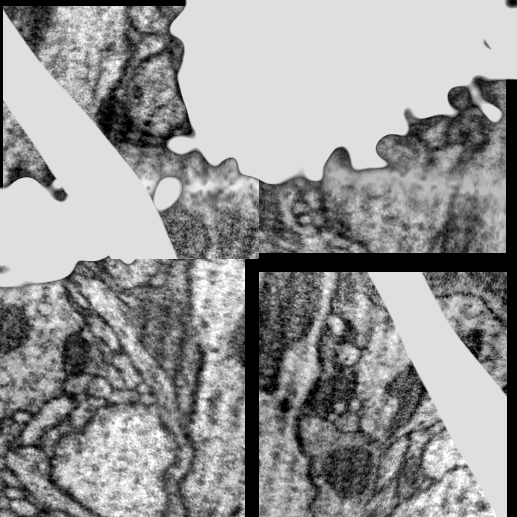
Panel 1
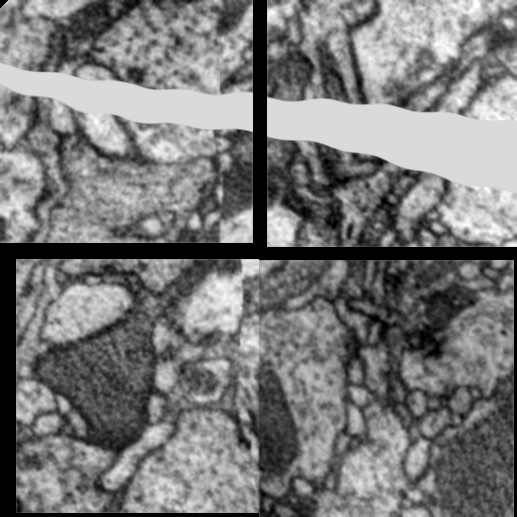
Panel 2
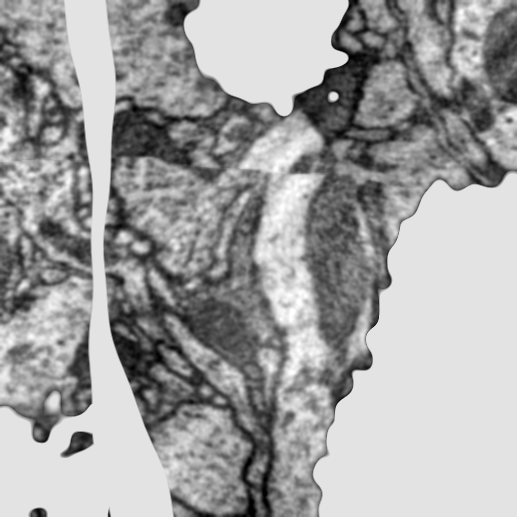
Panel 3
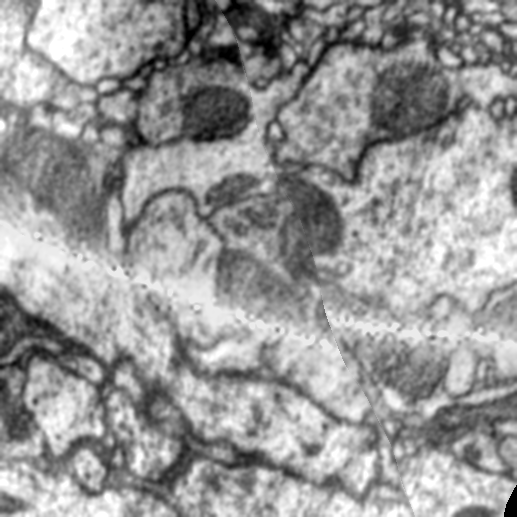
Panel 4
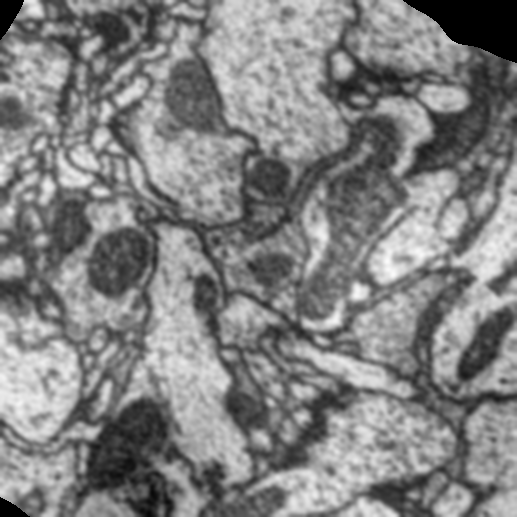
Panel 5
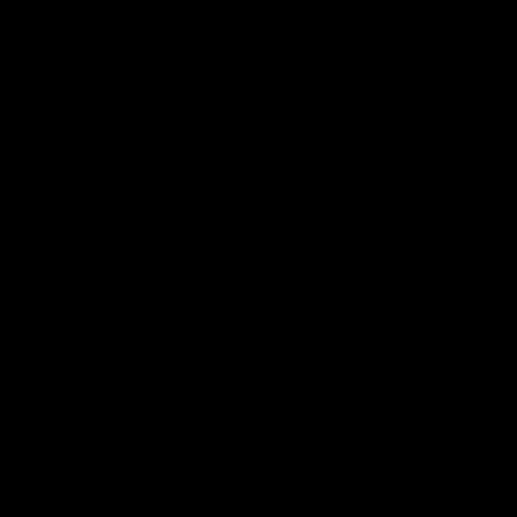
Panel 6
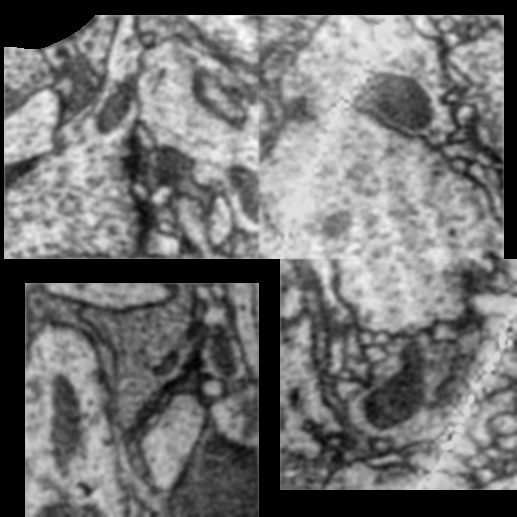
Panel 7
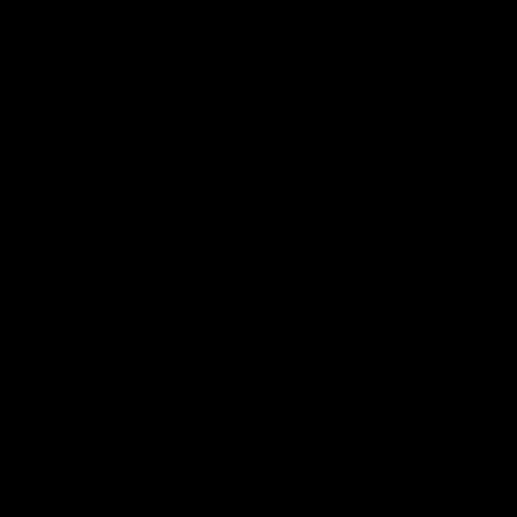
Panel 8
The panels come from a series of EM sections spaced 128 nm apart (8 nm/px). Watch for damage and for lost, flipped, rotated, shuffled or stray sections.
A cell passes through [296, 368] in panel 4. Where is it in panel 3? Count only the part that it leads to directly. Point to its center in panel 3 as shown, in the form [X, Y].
[386, 103]

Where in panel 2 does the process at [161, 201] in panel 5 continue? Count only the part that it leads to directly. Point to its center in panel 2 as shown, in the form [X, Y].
[356, 425]

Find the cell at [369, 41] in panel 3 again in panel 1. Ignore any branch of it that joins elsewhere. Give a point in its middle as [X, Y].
[151, 45]

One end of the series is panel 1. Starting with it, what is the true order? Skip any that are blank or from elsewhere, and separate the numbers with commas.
1, 3, 2, 7, 5, 4

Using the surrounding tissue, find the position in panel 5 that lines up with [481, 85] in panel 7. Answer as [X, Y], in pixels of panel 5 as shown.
[126, 67]

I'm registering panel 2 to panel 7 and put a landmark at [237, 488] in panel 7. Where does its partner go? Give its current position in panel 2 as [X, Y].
[106, 396]

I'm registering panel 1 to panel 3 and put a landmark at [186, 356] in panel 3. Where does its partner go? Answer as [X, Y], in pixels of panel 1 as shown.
[123, 350]

